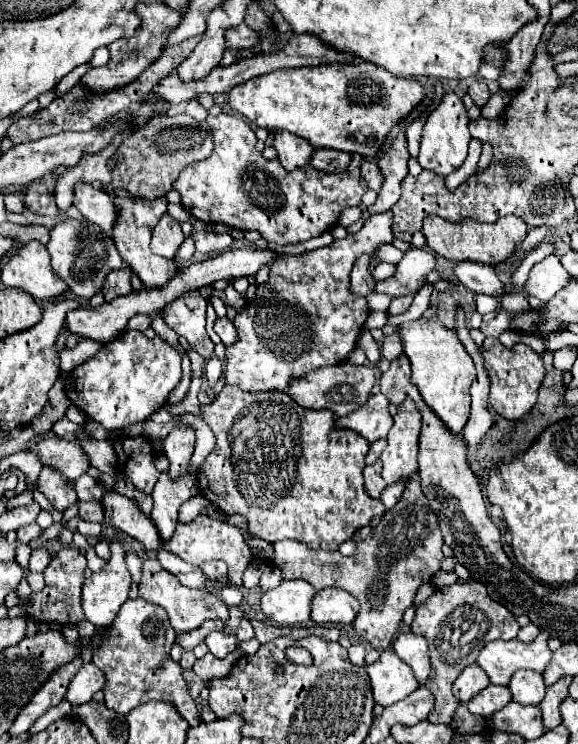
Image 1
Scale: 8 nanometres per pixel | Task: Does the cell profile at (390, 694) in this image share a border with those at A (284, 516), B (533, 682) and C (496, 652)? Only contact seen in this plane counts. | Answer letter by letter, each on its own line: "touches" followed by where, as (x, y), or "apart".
A: apart
B: apart
C: apart

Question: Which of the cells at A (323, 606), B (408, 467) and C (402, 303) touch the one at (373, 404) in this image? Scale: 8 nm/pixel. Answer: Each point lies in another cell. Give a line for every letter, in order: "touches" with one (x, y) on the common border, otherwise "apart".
A: apart
B: touches (390, 428)
C: apart

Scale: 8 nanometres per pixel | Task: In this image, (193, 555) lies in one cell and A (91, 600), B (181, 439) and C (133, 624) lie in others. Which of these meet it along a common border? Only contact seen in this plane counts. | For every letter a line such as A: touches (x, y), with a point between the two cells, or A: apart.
A: apart
B: apart
C: apart

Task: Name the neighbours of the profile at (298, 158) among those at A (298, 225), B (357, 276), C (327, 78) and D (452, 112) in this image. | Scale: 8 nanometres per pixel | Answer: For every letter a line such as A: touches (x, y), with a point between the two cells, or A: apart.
A: touches (291, 170)
B: apart
C: touches (299, 136)
D: apart

